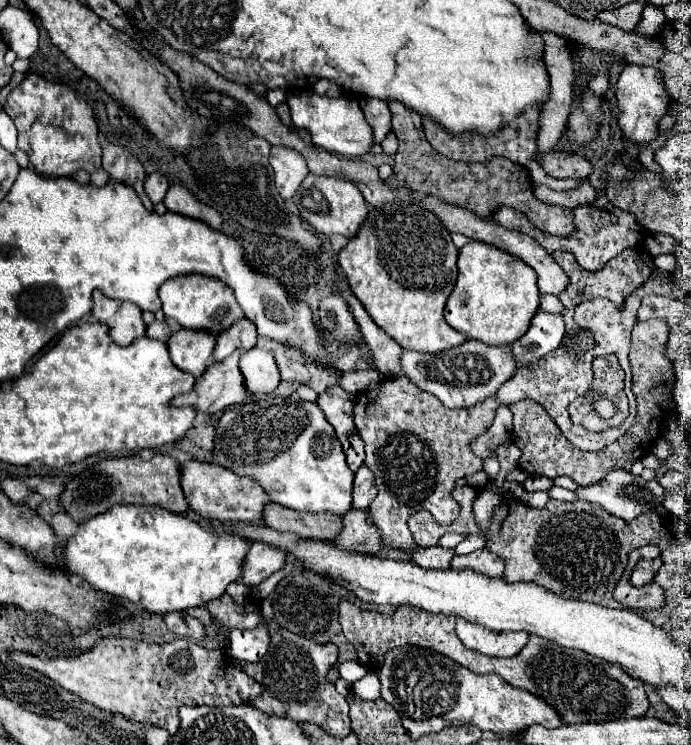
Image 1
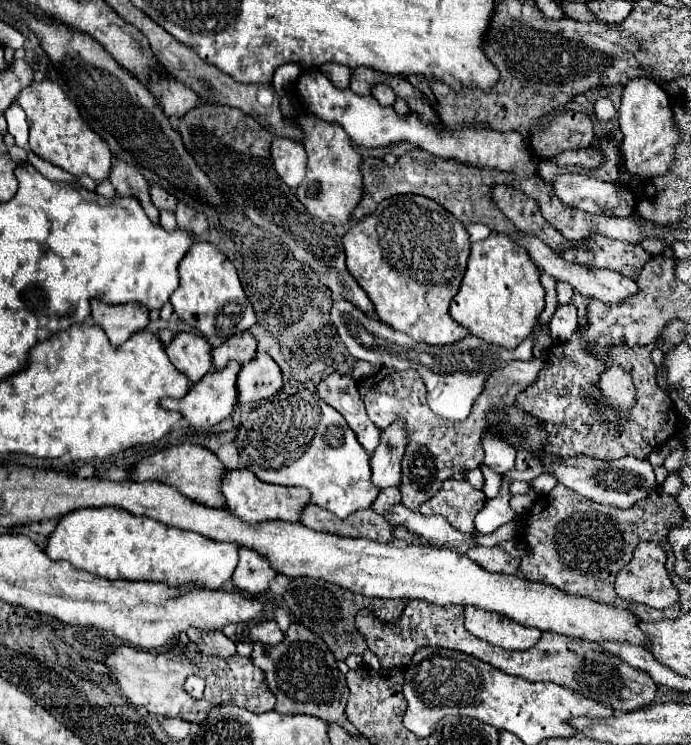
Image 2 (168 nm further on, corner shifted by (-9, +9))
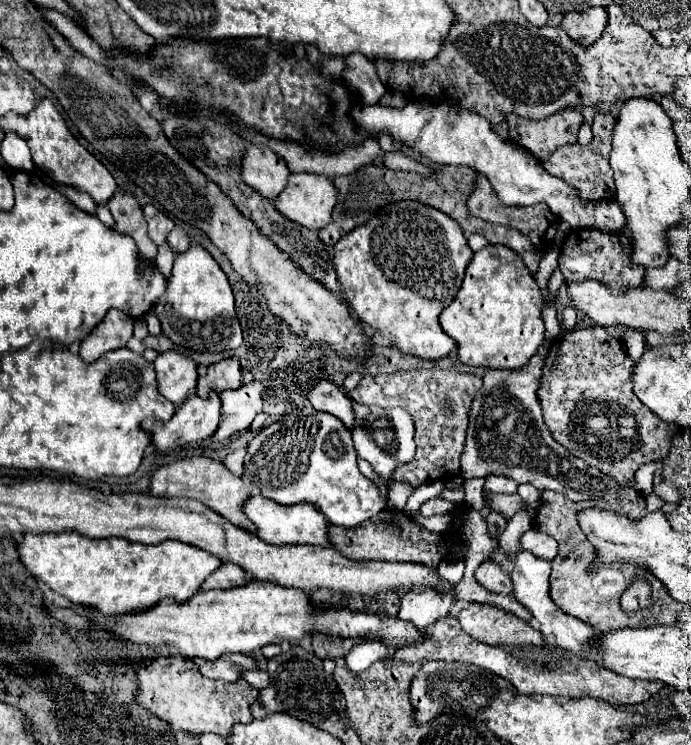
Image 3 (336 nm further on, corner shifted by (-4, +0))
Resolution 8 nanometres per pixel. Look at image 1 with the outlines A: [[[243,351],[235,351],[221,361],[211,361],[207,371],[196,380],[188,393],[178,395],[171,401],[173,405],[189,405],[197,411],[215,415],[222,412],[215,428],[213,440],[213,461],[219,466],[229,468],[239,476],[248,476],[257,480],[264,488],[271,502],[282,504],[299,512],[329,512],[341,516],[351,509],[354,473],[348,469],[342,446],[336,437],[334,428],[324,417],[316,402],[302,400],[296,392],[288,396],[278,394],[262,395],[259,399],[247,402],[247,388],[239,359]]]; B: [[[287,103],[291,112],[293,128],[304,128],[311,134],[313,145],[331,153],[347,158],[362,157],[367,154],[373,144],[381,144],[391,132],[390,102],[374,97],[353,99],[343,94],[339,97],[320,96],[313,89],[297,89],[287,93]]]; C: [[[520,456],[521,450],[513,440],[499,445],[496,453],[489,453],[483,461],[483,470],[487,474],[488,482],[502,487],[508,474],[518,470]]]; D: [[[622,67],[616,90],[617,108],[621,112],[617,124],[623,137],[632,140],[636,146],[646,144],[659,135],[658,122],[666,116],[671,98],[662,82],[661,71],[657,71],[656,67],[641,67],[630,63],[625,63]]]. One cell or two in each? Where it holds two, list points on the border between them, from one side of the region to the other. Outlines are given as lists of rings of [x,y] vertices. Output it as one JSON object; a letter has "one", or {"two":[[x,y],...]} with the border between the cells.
{"A":{"two":[[245,399],[242,403],[228,406],[222,413]]},"B":{"two":[[359,99],[358,103],[361,112],[371,129],[374,143]]},"C":{"two":[[496,453],[499,470],[494,481]]},"D":"one"}

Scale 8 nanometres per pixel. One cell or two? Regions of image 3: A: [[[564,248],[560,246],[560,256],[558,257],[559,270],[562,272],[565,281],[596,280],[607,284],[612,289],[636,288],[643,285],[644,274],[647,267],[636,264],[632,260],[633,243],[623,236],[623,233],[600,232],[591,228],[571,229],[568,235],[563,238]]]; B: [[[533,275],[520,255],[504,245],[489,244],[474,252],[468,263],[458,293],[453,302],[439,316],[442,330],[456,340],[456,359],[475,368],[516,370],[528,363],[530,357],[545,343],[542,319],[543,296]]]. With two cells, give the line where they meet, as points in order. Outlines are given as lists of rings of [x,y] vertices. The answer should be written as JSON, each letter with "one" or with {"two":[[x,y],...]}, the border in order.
{"A":"one","B":"one"}

